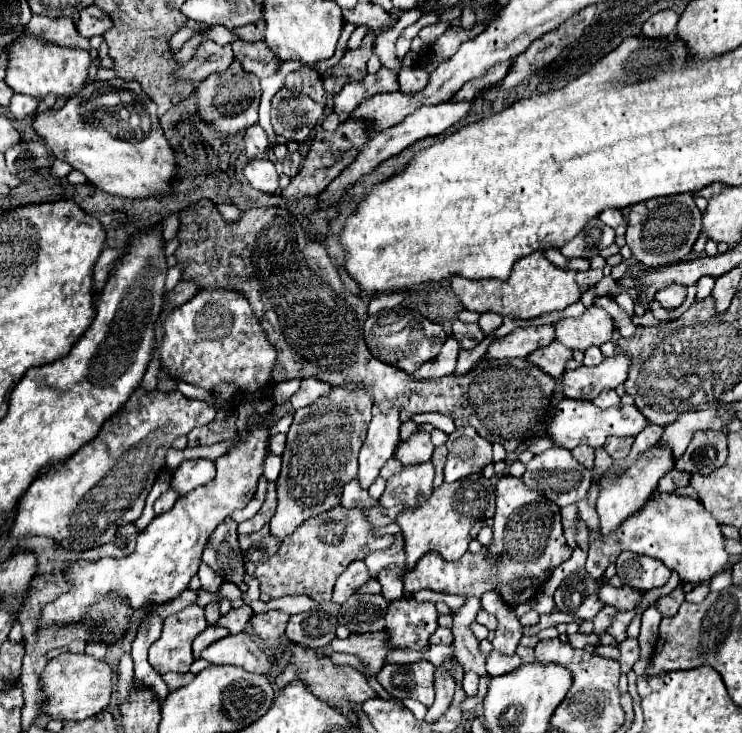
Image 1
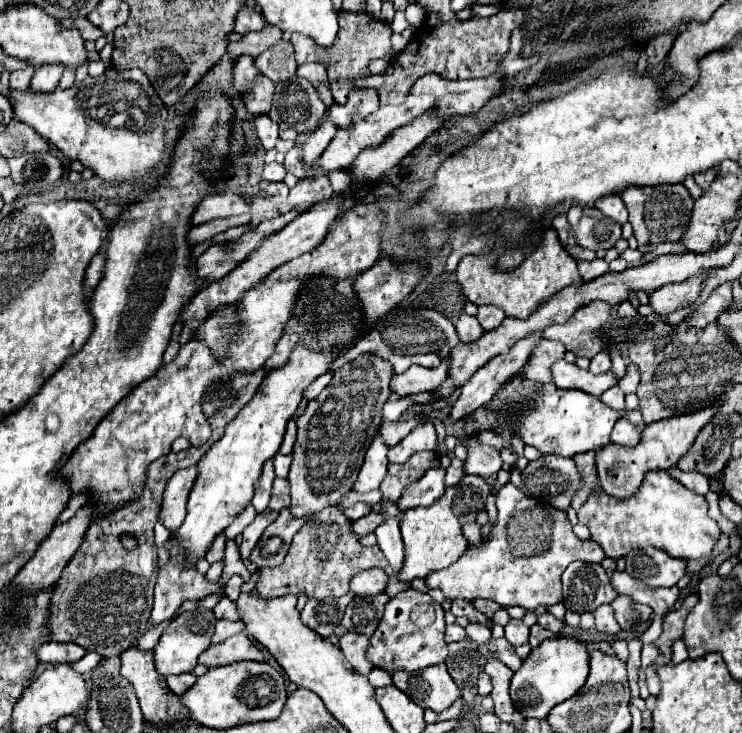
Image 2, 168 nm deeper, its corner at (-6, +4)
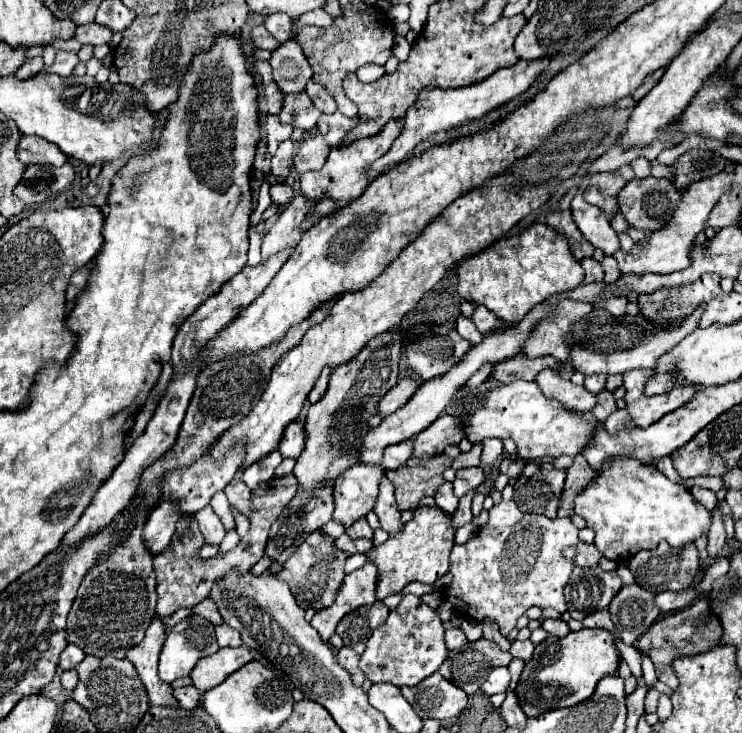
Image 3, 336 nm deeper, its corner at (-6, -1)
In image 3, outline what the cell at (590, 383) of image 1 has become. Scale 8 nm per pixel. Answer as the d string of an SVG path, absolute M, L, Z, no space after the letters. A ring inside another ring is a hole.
M552 369L540 371L540 375L536 377L536 383L540 385L540 389L544 391L546 397L558 399L562 403L562 407L566 407L566 409L588 413L596 405L596 399L598 399L596 393L590 393L582 385L574 385L572 381L562 379Z

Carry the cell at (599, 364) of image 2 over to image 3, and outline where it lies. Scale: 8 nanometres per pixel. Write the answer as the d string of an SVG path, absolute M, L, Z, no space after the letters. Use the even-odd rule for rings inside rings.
M596 373L596 375L588 375L586 381L584 381L584 387L590 389L592 393L598 393L602 391L606 385L606 375L604 373Z

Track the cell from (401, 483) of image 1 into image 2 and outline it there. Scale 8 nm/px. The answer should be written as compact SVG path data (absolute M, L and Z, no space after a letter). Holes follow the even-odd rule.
M430 468L422 480L418 480L416 484L412 484L412 488L408 488L408 492L404 492L402 500L398 502L400 510L410 510L416 506L428 506L432 504L438 496L444 494L446 484L444 484L444 468Z

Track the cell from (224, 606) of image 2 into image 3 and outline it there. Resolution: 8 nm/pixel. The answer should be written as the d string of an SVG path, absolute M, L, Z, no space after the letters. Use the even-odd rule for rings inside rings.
M204 599L200 605L196 605L194 609L192 609L196 615L200 615L200 617L206 617L208 621L212 621L214 625L222 625L224 623L224 619L220 617L220 613L218 613L218 609L216 609L216 603L212 601L212 599Z

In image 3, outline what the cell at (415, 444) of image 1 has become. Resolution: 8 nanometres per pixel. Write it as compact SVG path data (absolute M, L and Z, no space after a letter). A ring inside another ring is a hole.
M414 439L386 447L382 467L384 469L398 469L400 465L404 465L404 461L408 461L412 457L412 445L414 445Z

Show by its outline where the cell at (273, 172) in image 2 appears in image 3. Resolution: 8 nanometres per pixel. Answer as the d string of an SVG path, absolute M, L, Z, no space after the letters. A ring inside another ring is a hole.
M274 183L274 185L270 187L270 197L272 197L272 201L276 201L276 203L280 203L280 205L286 205L286 203L290 203L290 199L294 197L294 191L292 191L292 187L286 185L286 183Z

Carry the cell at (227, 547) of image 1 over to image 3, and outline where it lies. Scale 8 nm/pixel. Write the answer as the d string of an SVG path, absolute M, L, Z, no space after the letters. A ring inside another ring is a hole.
M234 477L234 479L230 481L230 485L224 489L224 493L226 493L230 505L232 505L234 509L238 509L244 517L250 519L250 515L252 515L252 501L250 501L250 497L252 497L252 493L250 493L250 489L244 485L244 481L242 481L240 477Z

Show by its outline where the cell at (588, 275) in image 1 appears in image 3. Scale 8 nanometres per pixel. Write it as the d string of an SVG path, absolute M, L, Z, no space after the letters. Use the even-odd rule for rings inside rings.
M582 259L580 263L582 263L584 271L586 271L584 283L598 283L598 281L604 279L604 269L602 269L602 265L598 261L594 261L594 259Z

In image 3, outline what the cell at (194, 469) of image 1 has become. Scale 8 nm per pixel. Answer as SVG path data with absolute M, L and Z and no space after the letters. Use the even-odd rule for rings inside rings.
M164 499L152 509L144 525L144 541L152 555L158 555L170 543L176 523L180 521L180 515L182 513L178 511L178 501L172 499Z

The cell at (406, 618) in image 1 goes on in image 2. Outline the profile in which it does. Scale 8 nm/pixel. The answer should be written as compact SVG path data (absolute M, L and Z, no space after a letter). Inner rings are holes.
M408 588L396 594L384 608L384 616L370 638L366 658L372 666L390 674L398 670L416 672L426 666L442 664L446 660L448 646L444 642L444 610L428 594Z

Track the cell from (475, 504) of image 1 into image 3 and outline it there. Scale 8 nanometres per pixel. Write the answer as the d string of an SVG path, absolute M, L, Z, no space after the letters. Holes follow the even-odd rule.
M422 507L416 509L412 521L404 525L404 531L388 539L384 545L378 545L376 551L368 553L368 559L374 559L378 567L378 585L376 585L376 599L382 601L390 593L400 593L410 581L420 583L434 583L450 569L450 551L454 547L454 525L452 515L444 513L438 507Z

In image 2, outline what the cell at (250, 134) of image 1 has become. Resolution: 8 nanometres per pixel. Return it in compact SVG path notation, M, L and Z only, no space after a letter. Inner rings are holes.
M266 114L258 116L254 124L256 124L256 132L258 132L258 138L260 138L262 146L264 146L266 150L274 148L276 140L278 140L278 124L272 122L270 116L266 116Z

